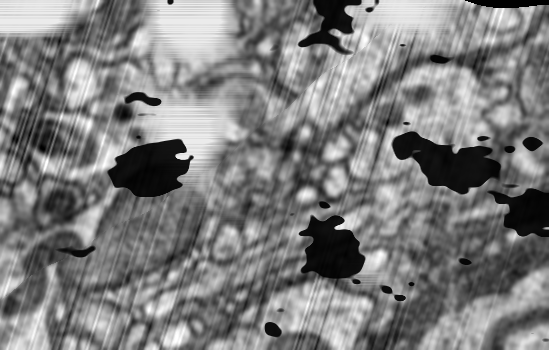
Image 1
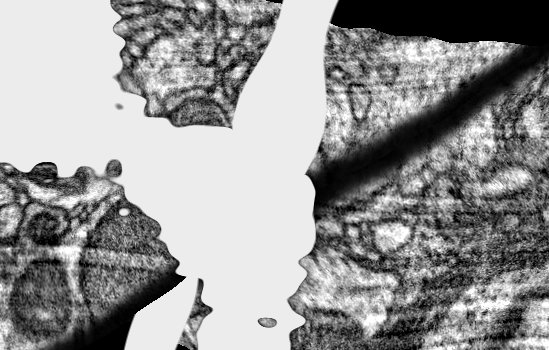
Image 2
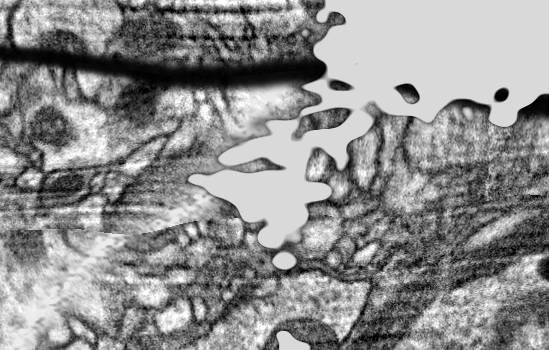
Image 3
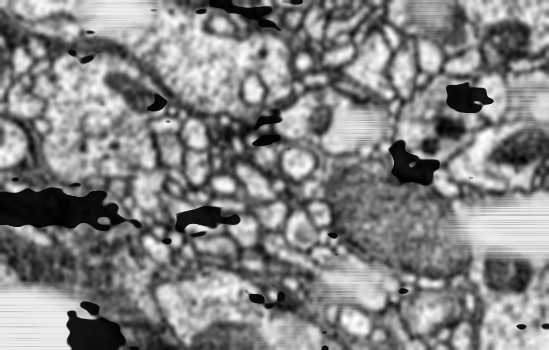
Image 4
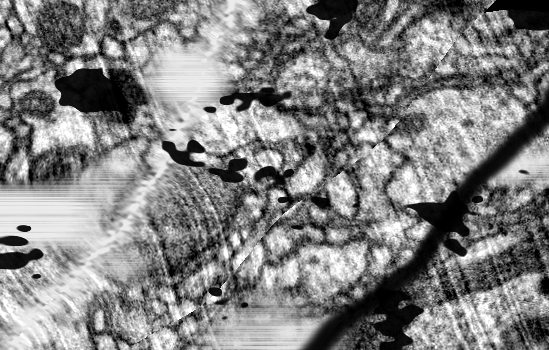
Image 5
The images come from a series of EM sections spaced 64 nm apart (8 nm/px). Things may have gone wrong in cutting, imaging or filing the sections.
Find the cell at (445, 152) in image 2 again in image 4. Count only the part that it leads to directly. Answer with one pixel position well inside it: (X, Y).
(119, 187)

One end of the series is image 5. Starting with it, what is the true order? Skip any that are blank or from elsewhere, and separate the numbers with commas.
5, 3, 4, 1, 2

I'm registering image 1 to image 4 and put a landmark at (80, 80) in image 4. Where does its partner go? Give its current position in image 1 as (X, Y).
(449, 92)

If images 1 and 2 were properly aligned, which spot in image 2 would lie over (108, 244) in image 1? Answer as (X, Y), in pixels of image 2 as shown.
(129, 253)

